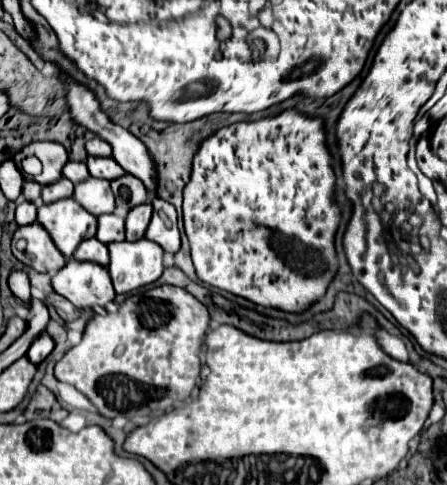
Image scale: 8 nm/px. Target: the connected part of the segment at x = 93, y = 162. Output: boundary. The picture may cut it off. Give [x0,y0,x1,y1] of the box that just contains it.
[87,156,123,180]

